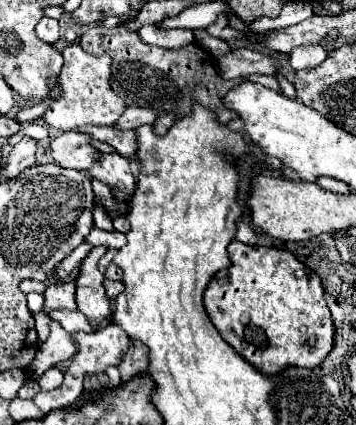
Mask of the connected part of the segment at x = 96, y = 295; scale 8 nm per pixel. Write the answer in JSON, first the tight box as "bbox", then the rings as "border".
{"bbox":[77,247,111,323],"border":[[[93,247],[91,253],[83,259],[77,275],[77,307],[87,313],[91,323],[103,323],[107,313],[111,313],[111,299],[103,289],[103,273],[99,271],[99,259],[107,253],[107,247]]]}

